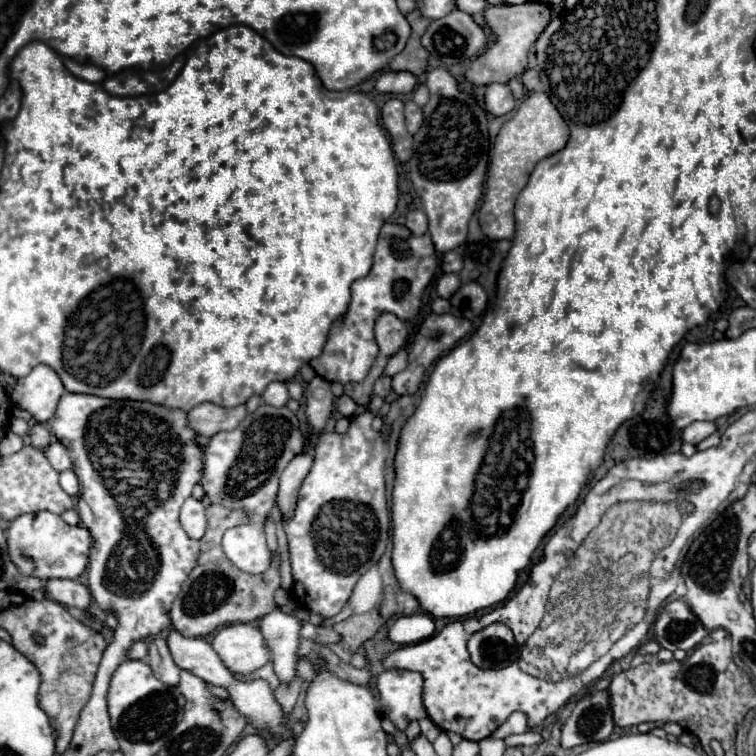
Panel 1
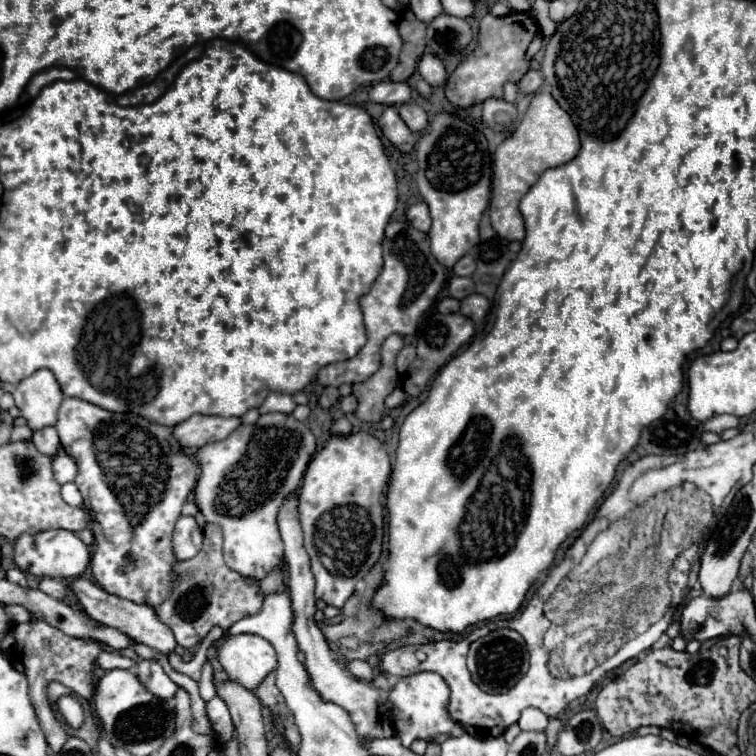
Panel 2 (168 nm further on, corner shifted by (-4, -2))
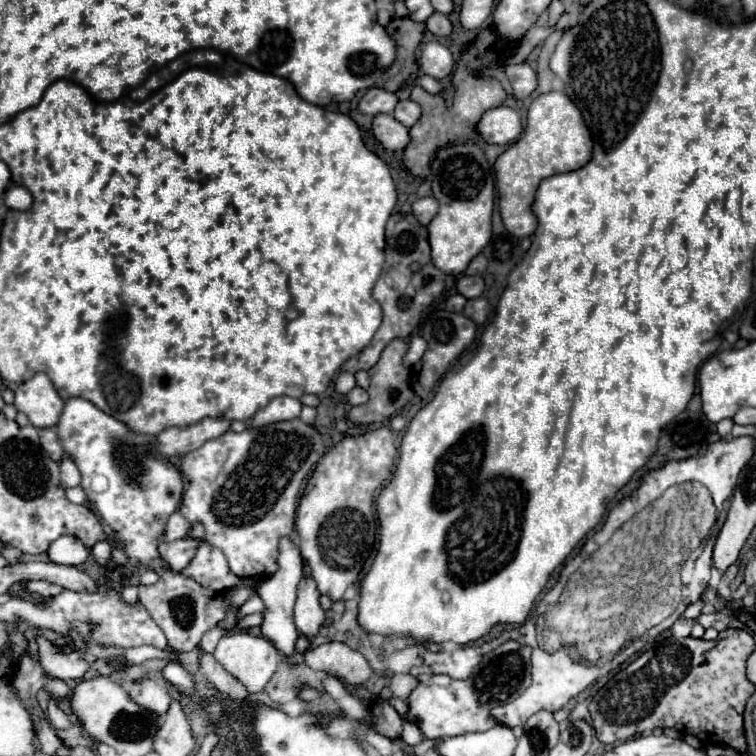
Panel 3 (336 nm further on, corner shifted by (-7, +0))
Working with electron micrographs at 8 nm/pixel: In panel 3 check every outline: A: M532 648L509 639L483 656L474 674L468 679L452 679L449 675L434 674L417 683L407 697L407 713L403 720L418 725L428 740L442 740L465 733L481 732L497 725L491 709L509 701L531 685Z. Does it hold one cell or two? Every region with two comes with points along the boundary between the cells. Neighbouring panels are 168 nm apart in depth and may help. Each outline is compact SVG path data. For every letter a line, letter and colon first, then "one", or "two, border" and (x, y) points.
A: one

